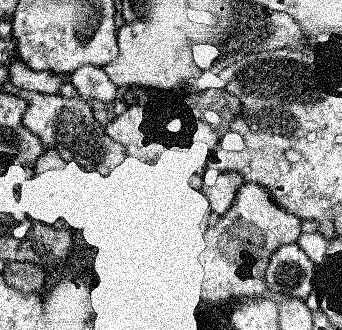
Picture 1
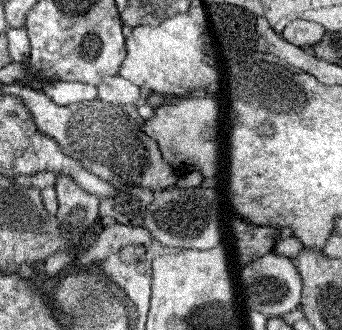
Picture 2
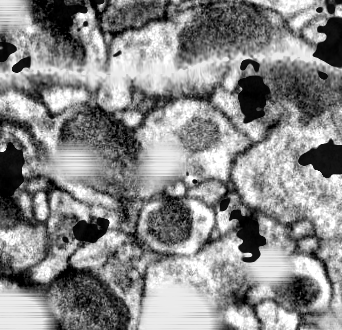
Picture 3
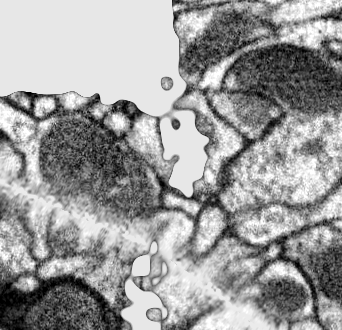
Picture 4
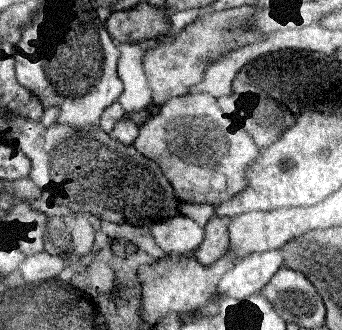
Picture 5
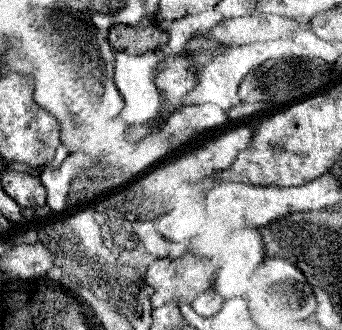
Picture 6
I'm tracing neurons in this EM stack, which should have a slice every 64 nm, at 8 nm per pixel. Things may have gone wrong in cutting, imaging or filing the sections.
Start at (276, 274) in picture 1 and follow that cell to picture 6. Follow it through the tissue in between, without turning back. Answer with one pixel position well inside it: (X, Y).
(283, 287)

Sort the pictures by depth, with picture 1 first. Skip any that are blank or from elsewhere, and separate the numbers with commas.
1, 2, 3, 4, 5, 6

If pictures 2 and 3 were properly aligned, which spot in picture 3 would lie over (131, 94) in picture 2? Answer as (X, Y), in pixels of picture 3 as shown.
(122, 95)

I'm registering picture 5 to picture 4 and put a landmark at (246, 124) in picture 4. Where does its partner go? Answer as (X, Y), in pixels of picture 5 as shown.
(253, 128)

